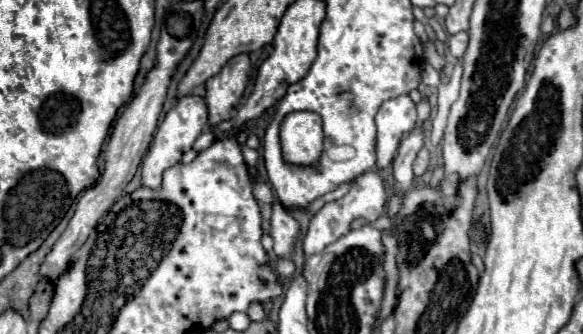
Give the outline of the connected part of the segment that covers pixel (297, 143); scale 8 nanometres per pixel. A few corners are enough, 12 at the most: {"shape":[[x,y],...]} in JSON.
{"shape":[[308,111],[284,117],[280,143],[288,165],[316,145],[320,119]]}

